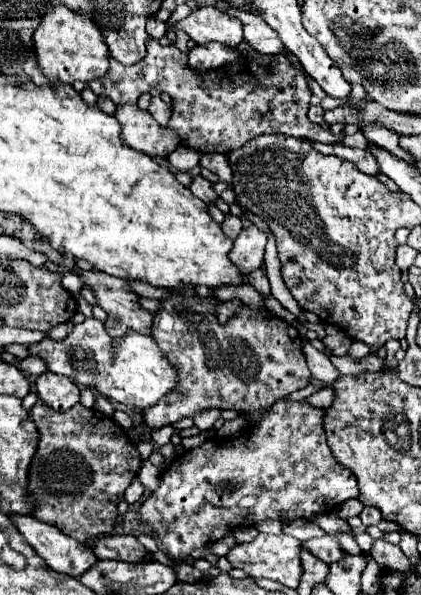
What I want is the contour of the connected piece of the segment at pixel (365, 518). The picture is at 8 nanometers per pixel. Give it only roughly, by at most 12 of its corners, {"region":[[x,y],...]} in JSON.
{"region":[[364,507],[360,513],[362,523],[376,525],[382,521],[382,513],[376,507]]}

